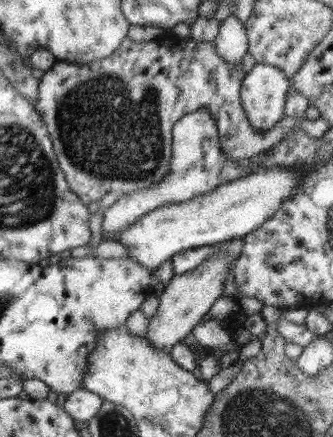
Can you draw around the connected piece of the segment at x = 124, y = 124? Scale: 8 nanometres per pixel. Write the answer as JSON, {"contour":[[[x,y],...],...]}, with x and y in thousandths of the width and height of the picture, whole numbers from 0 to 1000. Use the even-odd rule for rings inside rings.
{"contour":[[[378,85],[327,130],[312,130],[267,149],[168,140],[141,162],[132,162],[123,181],[114,183],[111,229],[102,236],[102,247],[141,288],[147,314],[159,318],[159,341],[165,341],[165,355],[171,355],[171,373],[177,373],[183,391],[195,396],[195,410],[201,410],[207,432],[219,442],[228,442],[255,469],[264,469],[273,460],[300,458],[321,437],[351,437],[357,446],[369,446],[375,442],[399,442],[402,437],[441,432],[462,419],[483,414],[508,396],[517,362],[517,291],[535,279],[535,272],[583,254],[622,252],[634,261],[634,268],[652,284],[658,334],[664,334],[664,341],[691,364],[754,364],[760,357],[826,336],[844,318],[856,318],[868,304],[880,304],[880,300],[898,295],[910,265],[874,268],[871,263],[856,263],[808,300],[760,295],[739,270],[733,245],[724,240],[724,199],[730,199],[727,181],[733,178],[733,169],[727,146],[706,146],[703,151],[685,146],[652,121],[643,96],[586,94],[568,85],[565,89],[544,92],[538,103],[526,103],[526,108],[498,108],[495,103],[483,103],[483,94],[465,94],[462,89],[405,96]]]}

